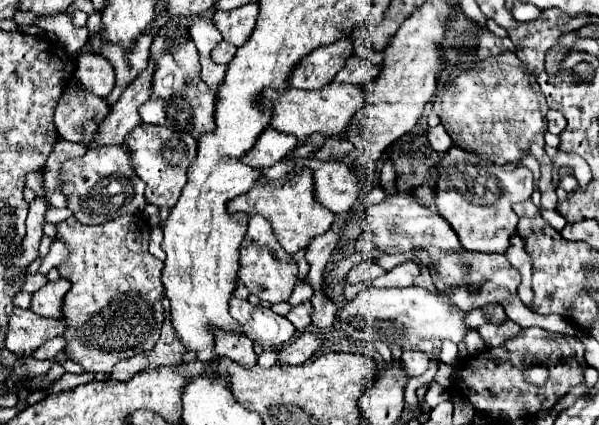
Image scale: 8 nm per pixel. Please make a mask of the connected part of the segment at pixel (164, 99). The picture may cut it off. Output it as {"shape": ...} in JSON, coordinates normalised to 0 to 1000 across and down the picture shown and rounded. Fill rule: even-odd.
{"shape":[[[284,45],[254,101],[254,139],[260,144],[257,191],[254,191],[254,228],[247,242],[234,252],[234,275],[240,289],[257,289],[270,299],[284,299],[290,308],[311,308],[324,327],[334,327],[341,313],[351,313],[357,289],[357,219],[334,181],[334,144],[324,96],[301,45]]]}

